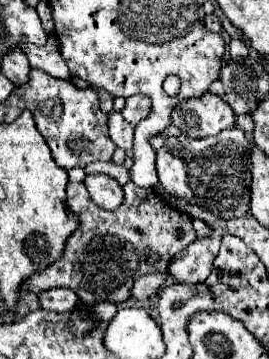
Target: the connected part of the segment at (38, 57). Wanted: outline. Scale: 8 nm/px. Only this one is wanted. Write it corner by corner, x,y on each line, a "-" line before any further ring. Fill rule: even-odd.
50,37
48,43
44,47
36,47
36,45
18,45
20,51
28,57
30,67
34,69
42,69
52,77
60,77
60,79
70,79
70,71
62,59
62,55
58,53
60,49
56,47
56,39

